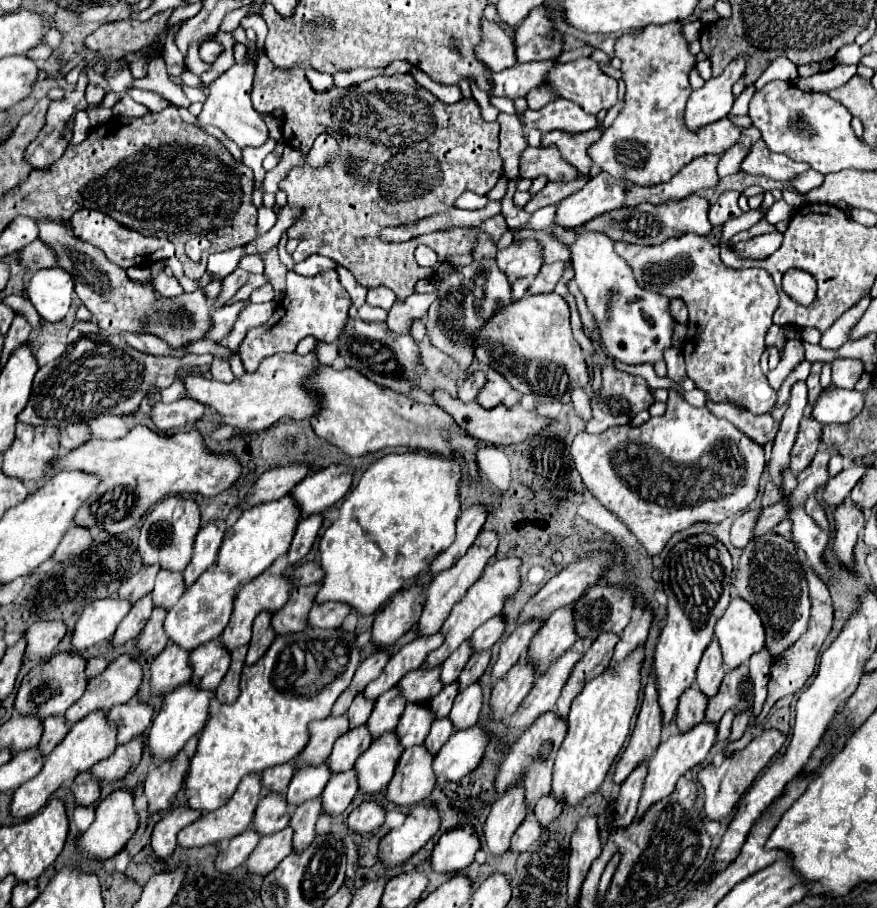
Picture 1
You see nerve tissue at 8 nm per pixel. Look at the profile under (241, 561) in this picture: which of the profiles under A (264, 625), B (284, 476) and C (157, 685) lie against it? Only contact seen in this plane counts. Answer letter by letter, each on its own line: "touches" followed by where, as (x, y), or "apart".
A: apart
B: touches (266, 501)
C: apart

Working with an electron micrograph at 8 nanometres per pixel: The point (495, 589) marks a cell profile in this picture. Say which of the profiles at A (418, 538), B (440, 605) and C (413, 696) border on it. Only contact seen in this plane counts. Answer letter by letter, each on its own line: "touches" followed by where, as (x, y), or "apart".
A: apart
B: touches (465, 592)
C: touches (431, 667)

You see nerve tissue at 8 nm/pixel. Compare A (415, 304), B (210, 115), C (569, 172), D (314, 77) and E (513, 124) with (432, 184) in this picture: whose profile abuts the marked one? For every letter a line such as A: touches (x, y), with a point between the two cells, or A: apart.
A: touches (406, 297)
B: touches (251, 93)
C: apart
D: touches (311, 85)
E: touches (498, 147)

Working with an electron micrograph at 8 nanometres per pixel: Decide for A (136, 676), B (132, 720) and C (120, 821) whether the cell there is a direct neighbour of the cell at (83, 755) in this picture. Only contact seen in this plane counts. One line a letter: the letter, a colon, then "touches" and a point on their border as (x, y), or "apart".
A: touches (87, 715)
B: touches (114, 724)
C: apart

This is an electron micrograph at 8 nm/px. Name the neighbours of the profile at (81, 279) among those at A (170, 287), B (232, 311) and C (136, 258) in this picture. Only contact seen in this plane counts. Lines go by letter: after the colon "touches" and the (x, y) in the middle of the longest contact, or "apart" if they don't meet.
A: touches (162, 295)
B: touches (210, 327)
C: touches (97, 247)

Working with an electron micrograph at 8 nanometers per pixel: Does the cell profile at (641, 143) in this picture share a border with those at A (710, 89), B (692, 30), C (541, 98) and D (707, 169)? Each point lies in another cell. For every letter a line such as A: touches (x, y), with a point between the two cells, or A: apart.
A: touches (704, 125)
B: touches (683, 34)
C: apart
D: touches (676, 173)

